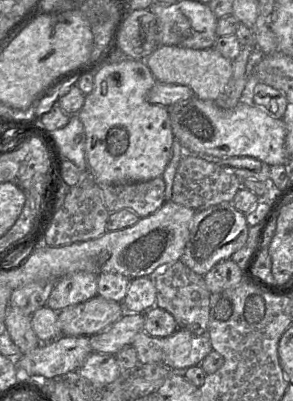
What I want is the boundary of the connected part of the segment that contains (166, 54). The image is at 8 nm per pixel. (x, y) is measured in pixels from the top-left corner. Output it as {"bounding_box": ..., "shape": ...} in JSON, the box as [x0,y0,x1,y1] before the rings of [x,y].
{"bounding_box":[145,45,232,101],"shape":[[[162,45],[145,60],[157,82],[190,87],[202,100],[215,101],[232,76],[232,60],[222,56],[214,47],[192,49],[175,45]]]}

